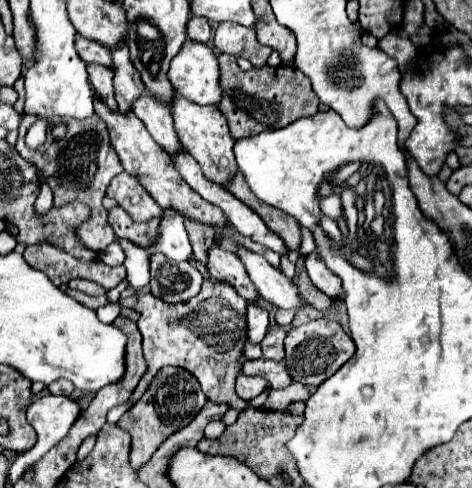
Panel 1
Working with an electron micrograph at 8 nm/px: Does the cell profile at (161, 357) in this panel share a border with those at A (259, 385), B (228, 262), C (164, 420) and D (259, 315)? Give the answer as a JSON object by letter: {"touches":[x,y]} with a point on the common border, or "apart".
{"A":{"touches":[235,390]},"B":{"touches":[232,286]},"C":{"touches":[183,369]},"D":{"touches":[246,324]}}

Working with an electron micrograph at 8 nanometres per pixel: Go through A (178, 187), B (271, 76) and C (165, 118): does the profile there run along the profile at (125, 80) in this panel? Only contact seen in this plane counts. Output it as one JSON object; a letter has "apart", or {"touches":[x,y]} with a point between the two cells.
{"A":{"touches":[122,113]},"B":"apart","C":{"touches":[136,99]}}

